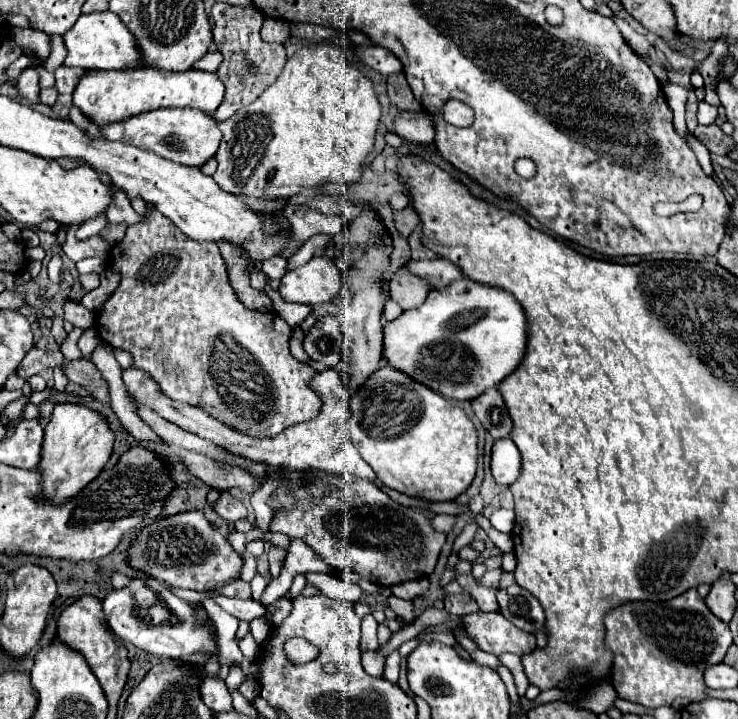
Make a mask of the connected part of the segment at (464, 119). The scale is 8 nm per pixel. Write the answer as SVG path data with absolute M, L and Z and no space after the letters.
M447 100L443 104L443 118L453 126L471 126L473 124L473 110L463 106L459 100Z

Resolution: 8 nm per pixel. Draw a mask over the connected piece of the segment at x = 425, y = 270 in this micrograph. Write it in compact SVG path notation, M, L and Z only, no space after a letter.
M437 258L437 260L409 260L403 264L403 268L413 274L423 278L431 290L449 286L451 280L461 278L461 270L457 266L451 266L451 262Z

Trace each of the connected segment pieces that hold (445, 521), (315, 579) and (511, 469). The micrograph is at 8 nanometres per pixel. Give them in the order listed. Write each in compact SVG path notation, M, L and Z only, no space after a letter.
M437 514L433 520L431 520L431 526L435 526L435 530L443 532L443 534L449 534L453 524L455 524L455 516L449 516L449 514Z
M307 572L307 582L315 584L321 594L331 596L335 600L345 600L345 602L359 602L363 590L357 584L345 582L337 574L319 574L319 572Z
M495 440L491 452L491 472L497 484L513 484L521 472L521 454L513 440Z

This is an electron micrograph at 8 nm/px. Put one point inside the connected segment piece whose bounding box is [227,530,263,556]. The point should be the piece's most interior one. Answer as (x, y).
(237, 540)

